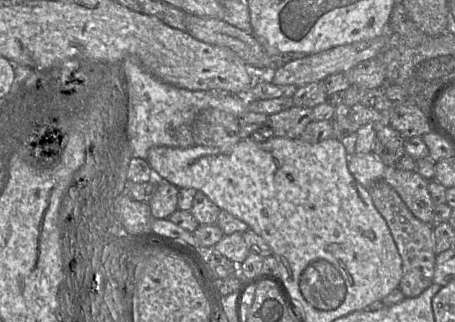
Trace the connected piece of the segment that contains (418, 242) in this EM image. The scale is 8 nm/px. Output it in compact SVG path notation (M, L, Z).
M383 179L367 189L375 208L385 219L402 259L402 277L398 289L406 298L417 297L433 283L436 260L433 226L416 218L397 192Z

